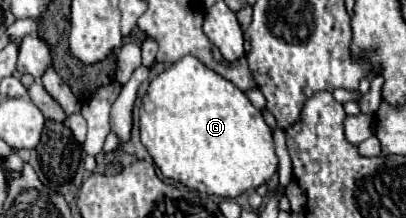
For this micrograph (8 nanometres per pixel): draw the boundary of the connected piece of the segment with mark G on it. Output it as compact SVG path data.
M193 55L171 63L149 83L139 109L139 133L141 143L165 177L175 179L201 193L233 199L245 191L257 189L259 185L267 183L269 177L277 171L273 135L261 111L251 105L251 101L241 89L237 89L219 73L205 67Z

